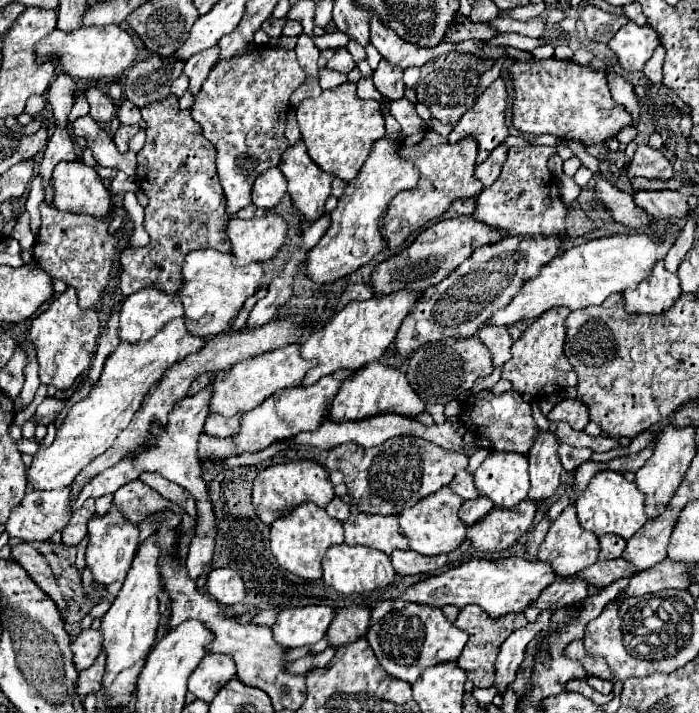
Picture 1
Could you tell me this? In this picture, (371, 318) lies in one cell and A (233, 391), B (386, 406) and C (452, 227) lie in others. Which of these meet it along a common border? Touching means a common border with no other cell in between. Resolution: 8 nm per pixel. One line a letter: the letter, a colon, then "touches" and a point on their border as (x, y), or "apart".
A: touches (308, 359)
B: touches (366, 364)
C: touches (398, 290)

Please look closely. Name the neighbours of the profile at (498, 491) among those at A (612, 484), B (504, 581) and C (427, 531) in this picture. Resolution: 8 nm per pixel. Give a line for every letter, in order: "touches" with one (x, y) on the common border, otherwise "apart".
A: apart
B: apart
C: apart

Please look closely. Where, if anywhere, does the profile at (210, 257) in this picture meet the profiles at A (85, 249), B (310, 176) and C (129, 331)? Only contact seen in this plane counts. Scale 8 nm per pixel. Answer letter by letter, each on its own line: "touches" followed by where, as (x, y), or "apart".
A: apart
B: apart
C: touches (181, 303)

